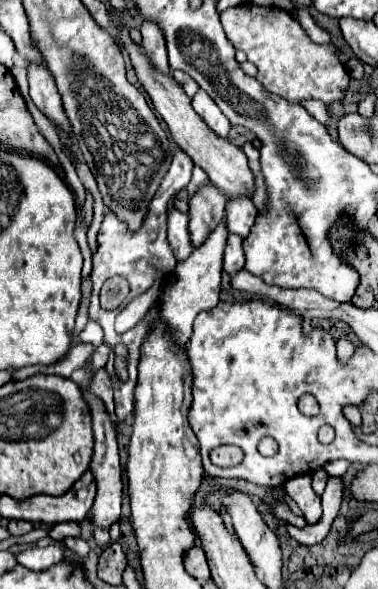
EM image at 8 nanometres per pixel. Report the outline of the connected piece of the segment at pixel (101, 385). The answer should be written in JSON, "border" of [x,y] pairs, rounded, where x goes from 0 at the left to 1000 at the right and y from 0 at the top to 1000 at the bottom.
{"border":[[[259,628],[243,642],[243,652],[238,652],[238,669],[265,676],[286,696],[286,706],[296,713],[307,713],[307,703],[302,703],[302,683],[296,683],[296,652],[291,652],[291,642],[280,635],[280,628]]]}

